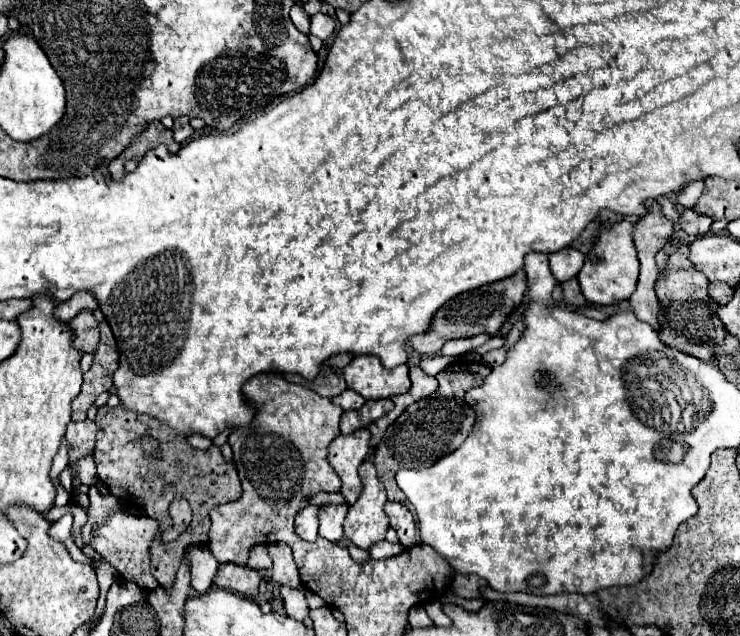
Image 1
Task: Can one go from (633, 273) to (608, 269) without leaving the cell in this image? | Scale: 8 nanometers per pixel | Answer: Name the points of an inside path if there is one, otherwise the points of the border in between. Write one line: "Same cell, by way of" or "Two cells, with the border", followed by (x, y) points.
Same cell, by way of (621, 269)

